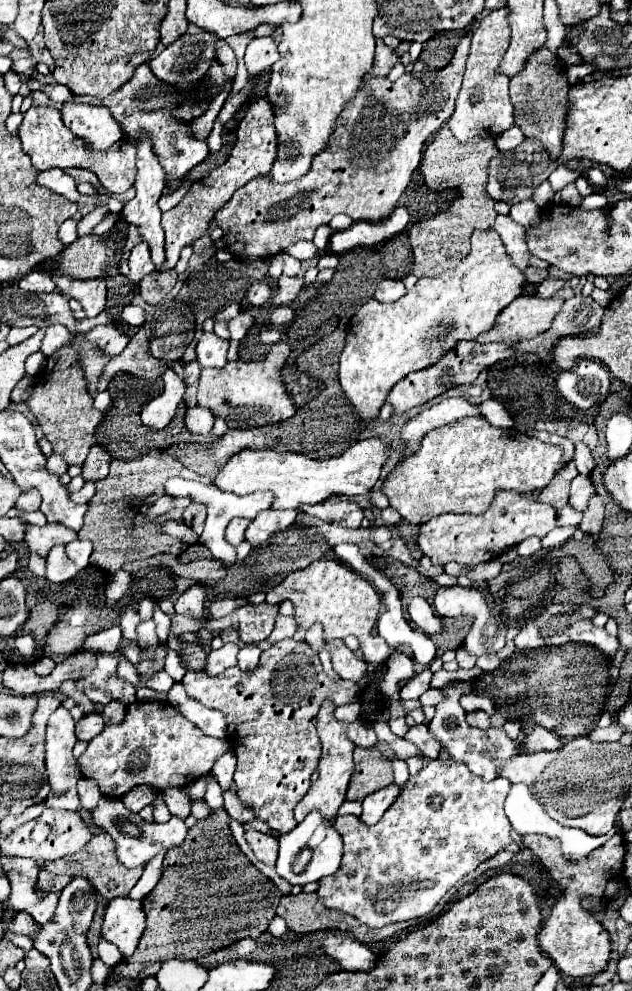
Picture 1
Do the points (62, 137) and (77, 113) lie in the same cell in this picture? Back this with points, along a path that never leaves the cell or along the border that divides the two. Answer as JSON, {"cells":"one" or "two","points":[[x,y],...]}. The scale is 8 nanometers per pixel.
{"cells":"two","points":[[61,114],[64,124],[92,148],[105,150],[112,146],[114,142],[119,142],[121,139],[126,138]]}

